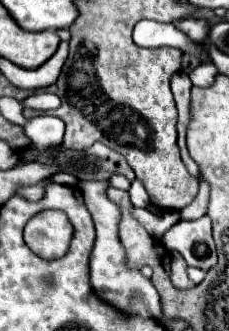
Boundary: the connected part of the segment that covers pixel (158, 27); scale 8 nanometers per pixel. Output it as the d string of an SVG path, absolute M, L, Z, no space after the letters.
M139 21L133 29L133 41L139 47L177 47L183 53L199 57L197 45L189 37L185 37L185 33L173 29L171 23Z

